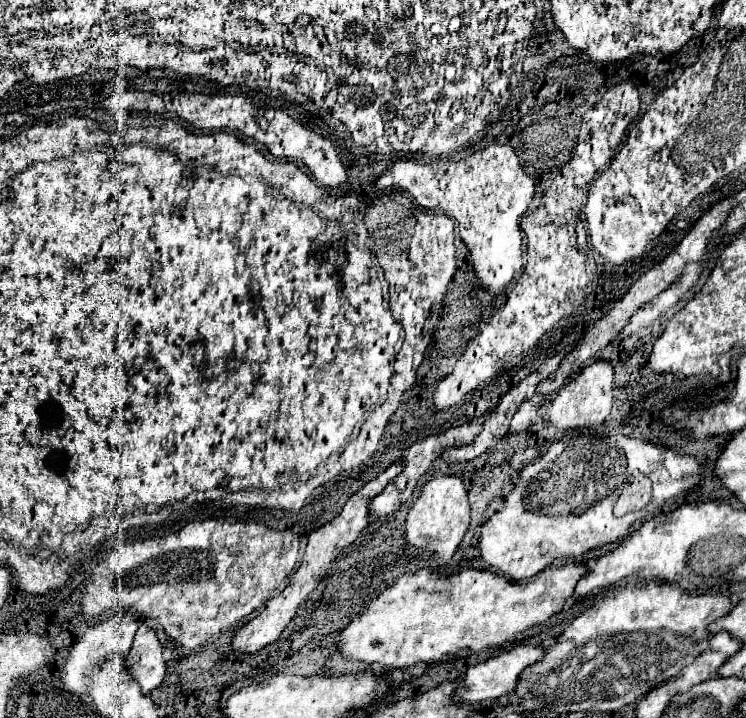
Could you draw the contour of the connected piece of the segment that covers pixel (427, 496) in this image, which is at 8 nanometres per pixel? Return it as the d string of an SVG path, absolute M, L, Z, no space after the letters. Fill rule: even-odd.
M438 474L424 486L422 494L414 500L406 516L406 540L414 548L430 548L440 560L448 562L460 546L468 526L470 506L462 480L458 476Z

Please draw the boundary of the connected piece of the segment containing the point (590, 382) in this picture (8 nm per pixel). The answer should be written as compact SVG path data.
M594 362L588 368L582 370L582 374L570 382L566 388L562 388L554 402L552 402L552 410L550 410L550 422L564 430L564 428L586 428L586 426L599 426L604 423L604 418L610 414L610 390L614 386L614 372L610 362Z

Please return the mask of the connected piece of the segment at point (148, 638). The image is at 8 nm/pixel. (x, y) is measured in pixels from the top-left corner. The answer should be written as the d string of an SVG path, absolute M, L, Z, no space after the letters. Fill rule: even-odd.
M142 624L136 630L134 644L126 658L126 664L128 674L140 684L146 696L162 684L166 664L162 660L162 646L156 638L156 632L150 626Z

